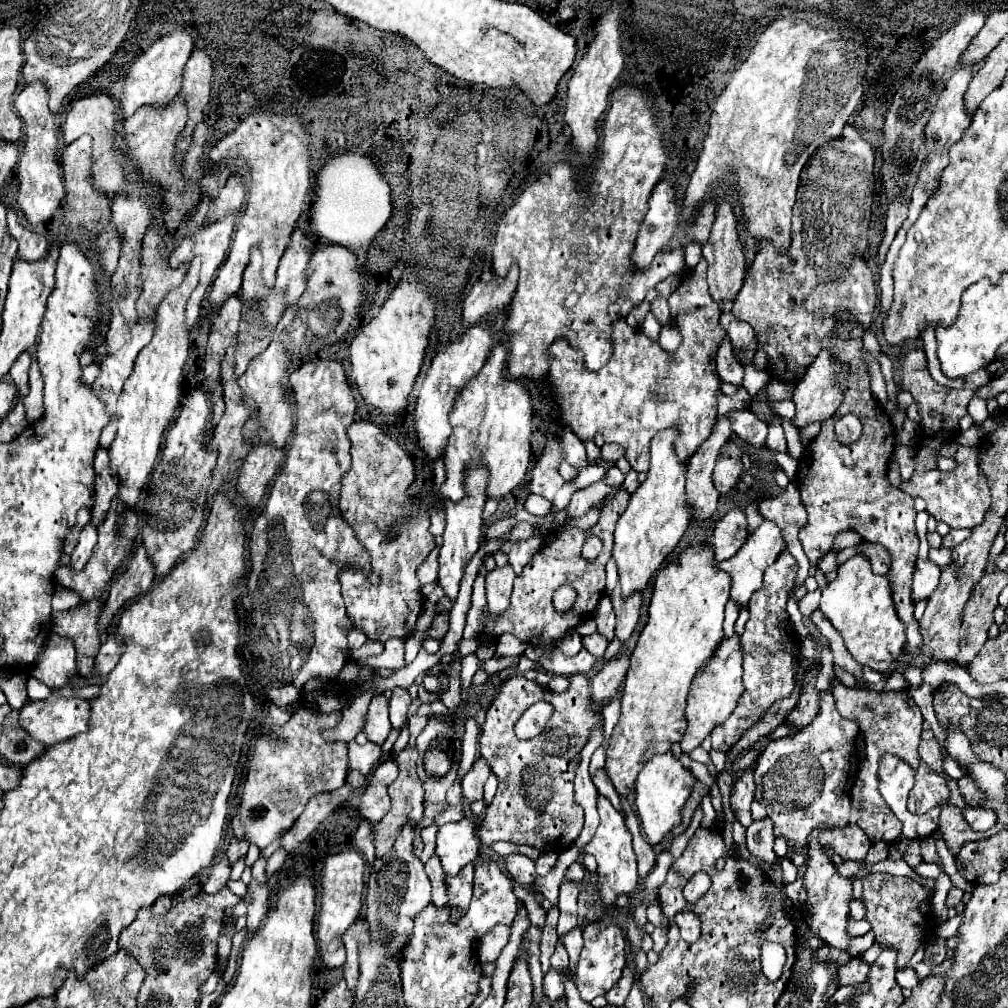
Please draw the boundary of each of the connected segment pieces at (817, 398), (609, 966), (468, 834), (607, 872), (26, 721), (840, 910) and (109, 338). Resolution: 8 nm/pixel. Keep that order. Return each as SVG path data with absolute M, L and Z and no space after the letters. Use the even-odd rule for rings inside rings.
M822 351L818 355L818 359L808 367L806 375L796 383L796 391L794 391L794 405L796 405L796 415L792 419L792 425L796 429L802 429L808 423L822 423L826 419L830 419L836 411L836 407L840 407L842 403L842 389L838 387L836 379L840 375L844 375L848 371L848 365L840 365L832 359L830 351Z
M606 913L604 921L594 921L588 923L582 931L584 937L584 947L580 953L580 961L576 967L576 975L570 975L570 979L576 983L580 997L590 1003L594 997L598 995L606 995L622 977L622 969L626 965L626 943L624 943L624 935L620 931L620 927L613 921L614 916Z
M464 817L458 823L448 823L436 833L436 855L442 863L444 875L458 875L458 871L478 859L480 841L476 839L478 821Z
M598 797L598 813L600 813L600 825L594 833L594 837L580 849L582 853L592 853L596 857L596 889L598 897L604 907L614 909L616 899L620 895L632 895L638 889L638 873L636 873L636 855L632 851L632 835L624 823L624 817L610 807L610 801L606 797Z
M52 695L46 701L28 701L20 709L20 725L46 747L86 731L88 719L90 703L86 699Z
M816 829L812 835L810 835L810 841L808 841L808 867L806 867L806 873L804 873L804 889L806 889L806 905L808 905L808 913L812 913L808 917L808 923L814 931L816 937L820 937L822 941L826 941L828 945L836 947L836 949L842 949L846 951L848 949L848 943L852 937L846 935L846 923L848 923L848 903L850 903L850 895L852 895L852 883L850 879L846 877L840 877L834 869L834 863L830 861L828 853L818 845L818 833L822 831ZM816 917L822 917L822 919L816 919Z
M112 307L112 321L110 321L110 329L106 333L106 359L100 363L100 375L92 383L92 391L96 393L96 397L100 401L104 401L110 419L116 413L116 399L118 399L118 395L122 391L124 381L132 373L136 355L140 353L140 349L144 345L148 345L148 341L152 339L152 331L154 331L154 321L140 321L140 323L126 325L120 311L118 311L118 307Z

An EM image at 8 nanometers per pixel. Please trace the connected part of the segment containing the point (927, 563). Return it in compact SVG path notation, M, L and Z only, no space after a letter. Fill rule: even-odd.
M918 559L916 571L914 571L914 583L912 583L912 601L928 601L934 589L938 587L940 567L934 565L930 559Z

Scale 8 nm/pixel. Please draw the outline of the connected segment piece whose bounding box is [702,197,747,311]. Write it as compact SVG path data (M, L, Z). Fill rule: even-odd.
M726 197L724 203L720 203L718 211L716 211L716 221L712 225L710 231L710 239L708 243L702 247L702 255L708 261L708 285L710 285L710 295L712 299L718 303L720 311L730 311L732 309L732 299L738 295L740 287L743 285L746 274L745 258L742 251L742 245L738 241L738 233L736 230L736 217L734 217L734 207L732 197Z

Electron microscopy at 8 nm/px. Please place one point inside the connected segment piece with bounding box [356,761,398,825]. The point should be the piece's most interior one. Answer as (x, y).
(373, 805)

